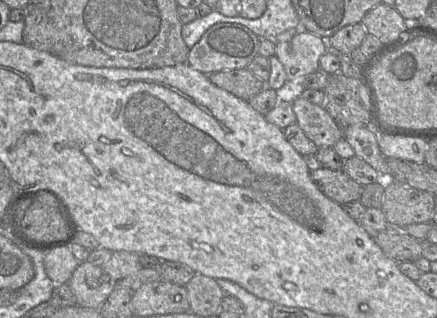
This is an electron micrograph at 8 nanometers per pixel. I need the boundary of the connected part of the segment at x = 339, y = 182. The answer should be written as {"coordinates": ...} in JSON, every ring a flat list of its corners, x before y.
{"coordinates":[[320,167,310,171,311,180,328,198,340,205,357,201,363,192,363,185,357,183,343,170]]}

